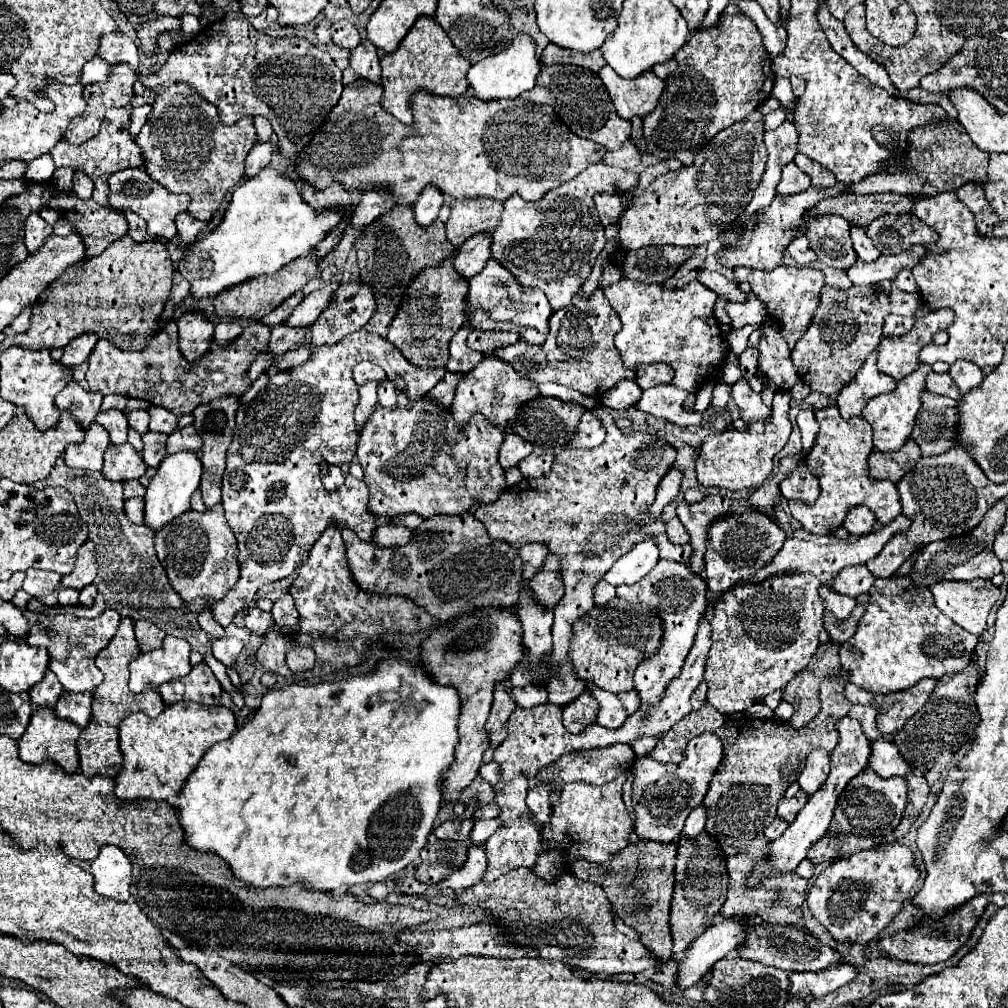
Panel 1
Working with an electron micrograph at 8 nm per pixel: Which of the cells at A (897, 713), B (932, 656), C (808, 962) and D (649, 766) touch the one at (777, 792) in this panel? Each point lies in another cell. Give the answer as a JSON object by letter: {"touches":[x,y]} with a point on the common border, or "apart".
{"A":{"touches":[846,697]},"B":{"touches":[840,681]},"C":{"touches":[774,923]},"D":{"touches":[683,757]}}

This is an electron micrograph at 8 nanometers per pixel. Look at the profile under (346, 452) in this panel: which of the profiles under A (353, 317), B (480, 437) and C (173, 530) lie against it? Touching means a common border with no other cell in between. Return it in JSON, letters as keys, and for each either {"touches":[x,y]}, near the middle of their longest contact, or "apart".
{"A":{"touches":[339,340]},"B":{"touches":[369,498]},"C":{"touches":[238,560]}}

